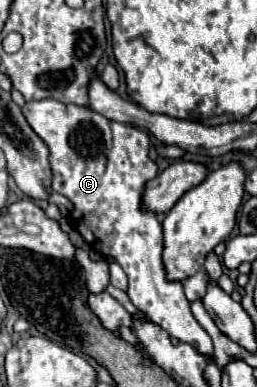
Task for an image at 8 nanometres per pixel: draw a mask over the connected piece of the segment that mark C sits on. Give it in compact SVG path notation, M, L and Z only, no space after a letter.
M56 99L30 101L22 107L22 113L34 133L48 145L50 149L50 169L52 169L52 189L60 195L68 197L74 205L70 213L72 227L84 237L92 251L102 255L104 259L116 261L124 273L128 275L128 297L130 301L154 323L158 323L168 335L178 337L182 343L190 343L200 353L212 355L212 339L204 331L204 327L194 319L190 305L184 297L182 283L166 281L162 267L162 225L154 213L142 209L144 185L158 175L158 165L148 157L150 137L146 131L128 125L116 123L98 115L96 111L82 109L78 105L64 105Z

